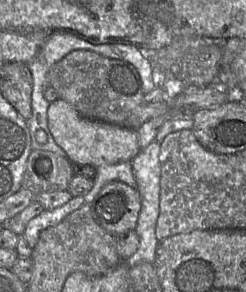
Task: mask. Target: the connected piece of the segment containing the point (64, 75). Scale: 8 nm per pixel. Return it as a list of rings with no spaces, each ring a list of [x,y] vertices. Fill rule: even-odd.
[[[74,50],[56,62],[47,74],[47,81],[58,98],[68,102],[83,117],[130,129],[138,129],[145,122],[167,112],[195,113],[200,109],[216,108],[228,101],[230,90],[186,86],[173,98],[148,103],[144,99],[139,72],[132,64],[89,50]]]

